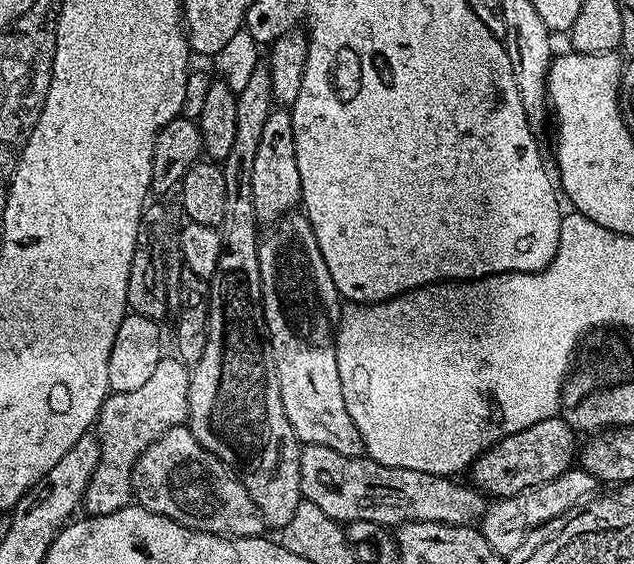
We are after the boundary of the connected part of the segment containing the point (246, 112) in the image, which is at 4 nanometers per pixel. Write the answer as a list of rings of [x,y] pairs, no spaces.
[[[259,63],[244,89],[236,93],[236,140],[232,143],[232,151],[228,151],[228,155],[220,163],[224,175],[224,219],[220,226],[222,250],[214,276],[208,281],[210,317],[206,320],[204,355],[200,363],[193,366],[190,374],[188,428],[200,443],[200,447],[216,455],[216,459],[224,462],[238,476],[252,503],[256,503],[263,522],[269,528],[271,525],[276,531],[282,531],[295,514],[297,505],[304,499],[300,487],[302,445],[294,434],[292,423],[288,423],[288,415],[280,399],[280,383],[276,379],[270,336],[266,334],[258,258],[260,222],[256,215],[256,203],[252,199],[252,167],[256,163],[256,150],[260,147],[260,134],[264,132],[264,123],[268,123],[268,115],[275,105],[270,66]]]

